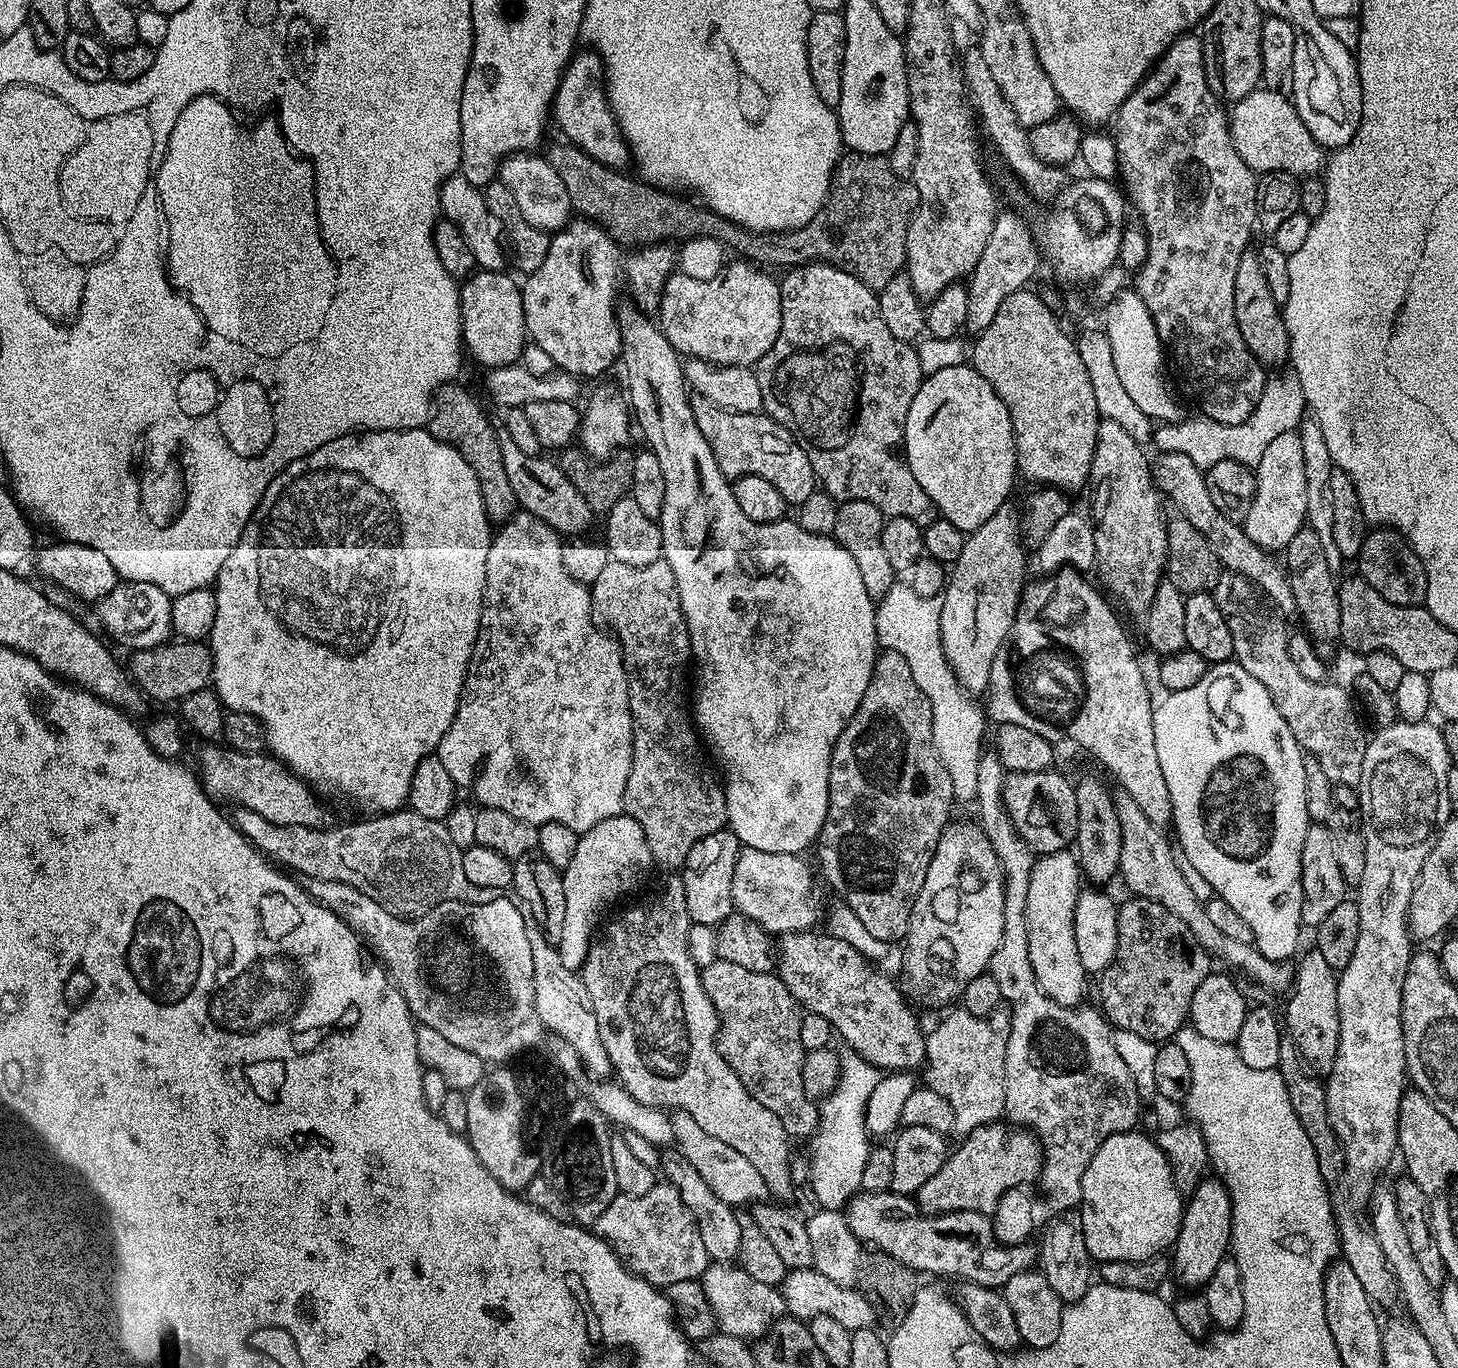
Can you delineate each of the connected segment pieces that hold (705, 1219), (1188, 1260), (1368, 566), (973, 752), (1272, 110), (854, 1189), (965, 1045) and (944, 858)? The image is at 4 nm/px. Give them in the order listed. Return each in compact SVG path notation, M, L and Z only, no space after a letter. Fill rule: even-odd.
M668 1151L661 1155L659 1171L667 1183L676 1187L678 1194L686 1202L690 1212L694 1214L698 1234L702 1234L702 1242L706 1246L709 1261L718 1264L735 1261L739 1257L742 1246L742 1226L738 1226L738 1215L734 1211L733 1205L722 1202L722 1198L718 1198L718 1194L714 1194L710 1190L710 1186L706 1186L702 1174L698 1174L698 1170L694 1170L694 1166L690 1166L690 1162L686 1162L686 1158L681 1152Z
M1205 1178L1187 1197L1180 1233L1171 1249L1172 1272L1184 1290L1203 1289L1218 1262L1226 1259L1232 1243L1232 1199L1219 1178Z
M1380 526L1369 531L1362 542L1358 563L1360 563L1358 568L1360 577L1370 586L1374 586L1374 590L1378 590L1378 594L1382 594L1386 602L1394 602L1407 608L1423 605L1428 589L1426 570L1418 554L1408 545L1407 536L1397 532L1395 528Z
M894 582L890 590L879 597L876 615L880 618L880 624L876 632L884 632L884 640L888 640L887 651L902 654L906 663L912 664L910 671L916 672L914 682L920 680L918 690L924 688L922 694L928 692L926 698L932 696L930 706L936 704L936 740L932 744L942 766L946 766L946 774L950 774L950 786L954 786L955 799L975 801L978 762L982 755L980 746L984 740L984 712L972 702L973 697L960 685L942 650L941 597L922 598L922 594L912 589L911 583L900 583Z
M1261 86L1246 98L1235 101L1230 108L1230 127L1234 150L1238 150L1242 162L1246 162L1246 166L1250 166L1252 171L1257 174L1261 172L1285 172L1297 178L1312 178L1325 167L1325 149L1311 136L1305 122L1302 122L1302 118L1299 117L1293 101L1283 91Z
M853 1051L840 1058L838 1086L819 1103L819 1126L810 1143L810 1186L821 1209L839 1211L861 1191L863 1167L872 1149L866 1130L865 1108L882 1077L881 1071Z
M963 1006L957 1007L936 1029L927 1033L924 1042L924 1059L926 1067L923 1069L923 1083L934 1094L940 1094L950 1104L954 1114L955 1131L960 1134L973 1132L983 1124L997 1123L1004 1116L1006 1102L1006 1058L1004 1057L1005 1037L1000 1036L988 1025L989 1021L982 1016L975 1016L966 1011Z
M964 824L961 828L949 827L944 835L940 837L936 852L932 856L930 866L926 870L926 882L922 882L922 890L918 890L918 898L912 907L910 914L910 926L908 933L904 935L902 947L904 947L904 961L900 964L900 976L898 975L898 987L905 997L913 1005L921 1004L924 1008L940 1008L943 1004L948 1004L951 1000L959 1001L966 990L967 984L978 978L984 972L989 971L992 963L994 950L998 950L998 942L1002 942L1002 926L1004 925L1004 915L1002 914L1002 902L1004 901L1004 873L1000 870L1000 863L994 854L994 846L984 837L984 833L979 827Z

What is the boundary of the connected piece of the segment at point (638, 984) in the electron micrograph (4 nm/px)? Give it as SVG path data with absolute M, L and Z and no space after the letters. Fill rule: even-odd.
M676 878L657 894L656 900L650 901L649 904L636 904L633 908L626 909L617 920L609 922L605 932L603 929L593 939L592 948L589 950L587 958L584 959L582 979L590 994L592 1013L594 1018L598 1020L598 1034L602 1038L602 1046L606 1048L608 1060L612 1063L615 1079L638 1102L651 1108L688 1112L690 1118L694 1118L694 1122L698 1122L698 1126L702 1126L702 1130L706 1130L706 1134L710 1134L713 1138L719 1138L721 1142L726 1142L726 1146L734 1146L734 1150L738 1150L738 1154L742 1154L746 1158L746 1162L750 1162L750 1166L754 1166L754 1170L758 1170L758 1174L762 1174L769 1193L777 1201L788 1202L792 1196L792 1156L788 1153L789 1134L782 1126L782 1122L778 1122L778 1114L766 1110L766 1106L762 1106L762 1102L758 1102L758 1098L754 1098L750 1094L750 1090L746 1090L746 1086L742 1086L738 1074L734 1074L734 1070L730 1070L730 1066L724 1061L724 1055L716 1049L716 1034L720 1030L720 1019L714 1010L714 1002L710 1002L710 998L700 981L701 969L697 968L694 958L690 958L688 931L692 924L686 910L684 881Z

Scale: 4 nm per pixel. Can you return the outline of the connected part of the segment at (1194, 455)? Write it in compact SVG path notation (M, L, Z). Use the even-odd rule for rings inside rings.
M1295 375L1269 377L1264 384L1258 406L1246 422L1222 424L1205 416L1194 420L1183 419L1159 425L1154 434L1154 442L1161 453L1172 452L1186 454L1201 471L1208 471L1210 466L1224 460L1236 460L1244 465L1257 467L1266 448L1279 435L1295 431L1303 421L1307 409L1305 395Z

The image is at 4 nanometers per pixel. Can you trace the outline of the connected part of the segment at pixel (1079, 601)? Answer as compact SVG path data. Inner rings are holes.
M1067 567L1044 577L1045 580L1033 584L1031 581L1025 587L1011 639L1024 652L1052 644L1052 640L1076 648L1088 672L1088 705L1080 720L1072 720L1076 724L1072 728L1076 732L1076 748L1089 752L1110 775L1116 776L1122 792L1138 804L1154 826L1167 829L1172 824L1172 807L1162 766L1158 766L1158 746L1154 746L1154 699L1148 693L1131 638L1122 625L1116 624L1117 609L1104 601L1105 593L1099 587L1096 589L1083 571Z

